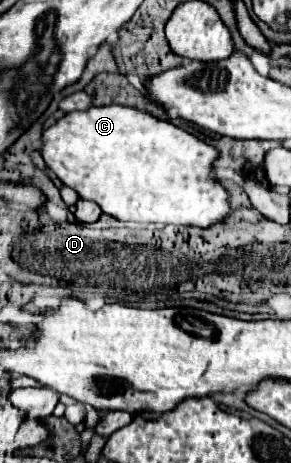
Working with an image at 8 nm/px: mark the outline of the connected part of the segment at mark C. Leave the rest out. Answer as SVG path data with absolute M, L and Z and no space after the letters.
M92 106L82 112L70 112L42 132L42 158L50 170L84 200L96 202L102 212L120 220L162 222L178 226L208 228L230 214L226 190L210 176L210 166L218 152L166 120L158 120L146 112L128 106Z

